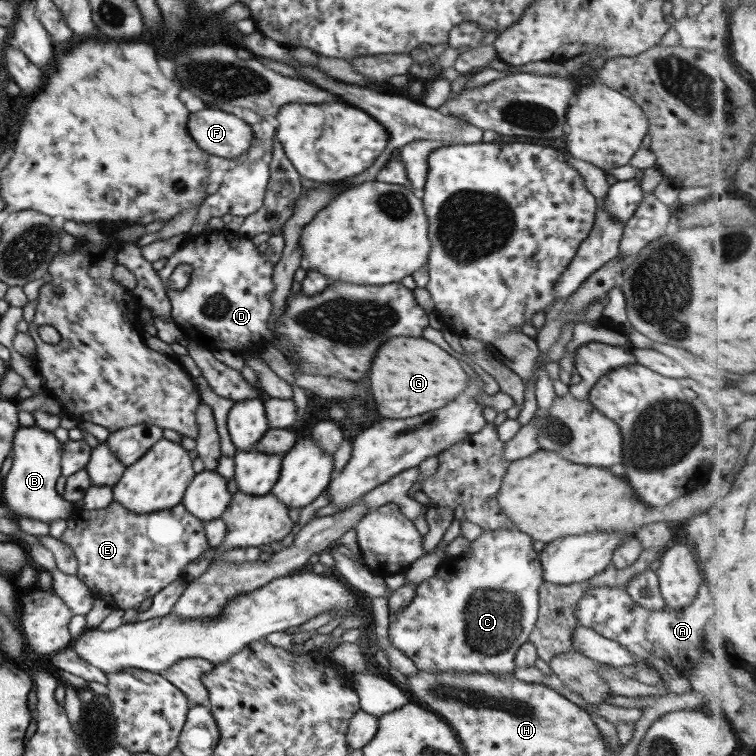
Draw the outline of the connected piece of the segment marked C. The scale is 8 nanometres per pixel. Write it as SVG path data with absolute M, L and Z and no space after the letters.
M497 529L495 531L482 531L477 539L469 542L469 553L465 557L446 557L445 561L438 566L437 570L427 579L423 580L415 588L415 595L411 602L403 609L388 615L389 624L387 638L397 650L400 650L413 665L423 672L457 673L463 675L495 675L513 673L515 664L515 651L528 640L528 634L533 630L536 623L539 602L539 588L543 584L541 564L539 556L533 550L533 540L517 529Z

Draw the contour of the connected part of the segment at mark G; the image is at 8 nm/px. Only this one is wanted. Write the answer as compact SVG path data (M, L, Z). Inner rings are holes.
M389 338L375 354L369 370L369 388L375 406L385 418L409 418L437 410L463 392L467 376L459 362L423 338Z

